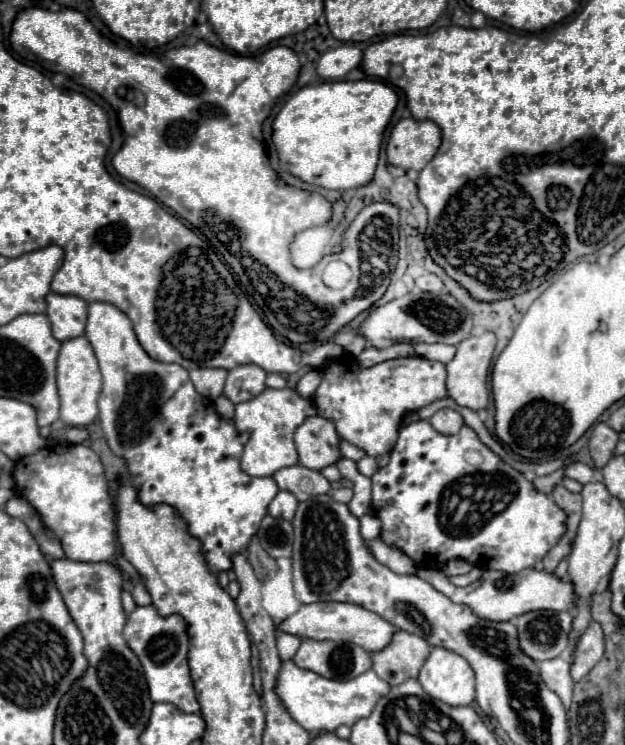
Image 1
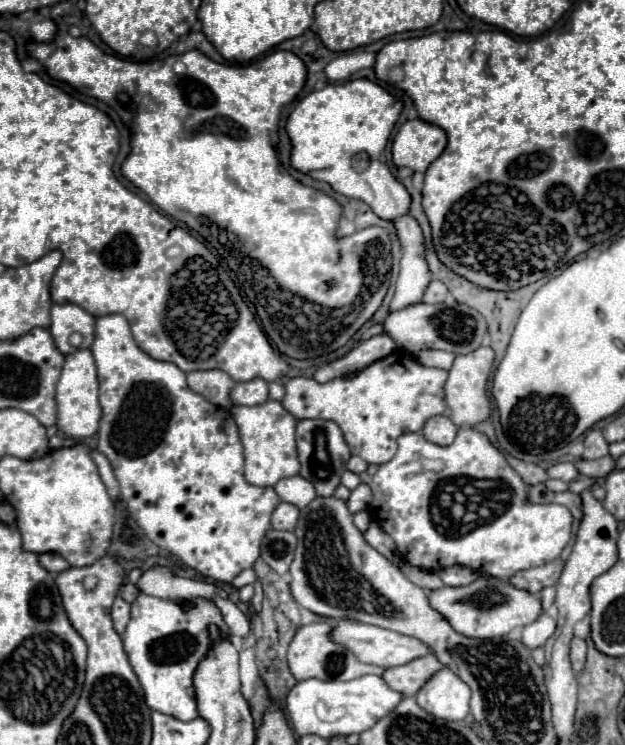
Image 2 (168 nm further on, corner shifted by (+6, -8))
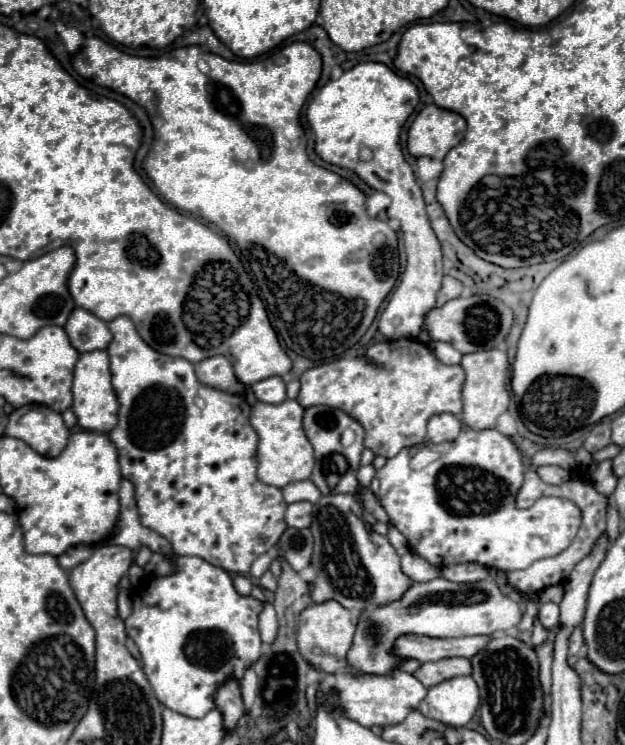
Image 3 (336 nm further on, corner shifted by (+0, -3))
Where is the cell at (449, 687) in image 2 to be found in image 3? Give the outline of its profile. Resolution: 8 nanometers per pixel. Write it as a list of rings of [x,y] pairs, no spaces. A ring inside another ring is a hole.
[[[454,677],[430,687],[418,709],[428,719],[452,727],[464,727],[474,717],[478,705],[480,695],[474,679]]]

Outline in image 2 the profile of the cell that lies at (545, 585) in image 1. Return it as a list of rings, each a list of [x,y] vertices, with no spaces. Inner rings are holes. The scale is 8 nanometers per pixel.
[[[480,576],[468,586],[460,586],[460,588],[444,586],[440,590],[430,592],[430,606],[442,612],[448,618],[448,622],[454,626],[454,630],[472,638],[504,636],[518,626],[532,624],[542,614],[542,602],[538,596],[530,594],[528,590],[512,586],[508,580],[498,580],[488,576]]]

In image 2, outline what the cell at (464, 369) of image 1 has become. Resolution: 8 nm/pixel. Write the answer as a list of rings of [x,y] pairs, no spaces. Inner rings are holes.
[[[480,346],[468,354],[456,356],[456,360],[448,372],[448,380],[444,384],[448,416],[456,426],[474,426],[478,422],[488,420],[490,400],[486,398],[486,382],[488,382],[490,370],[492,370],[492,362],[494,362],[494,350],[490,350],[488,346]]]

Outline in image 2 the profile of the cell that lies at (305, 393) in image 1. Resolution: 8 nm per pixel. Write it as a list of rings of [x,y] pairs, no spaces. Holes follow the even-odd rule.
[[[374,336],[370,340],[364,340],[360,342],[354,350],[350,350],[346,356],[318,368],[314,372],[314,380],[324,384],[324,382],[330,382],[334,378],[340,378],[340,376],[348,376],[348,374],[356,374],[360,370],[364,370],[366,366],[370,366],[372,362],[392,354],[396,350],[396,344],[392,342],[392,338],[388,336]]]

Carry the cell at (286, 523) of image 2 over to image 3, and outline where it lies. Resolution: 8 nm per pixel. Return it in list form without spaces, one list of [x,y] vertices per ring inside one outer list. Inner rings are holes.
[[[300,501],[300,503],[288,505],[286,523],[288,523],[288,527],[296,527],[296,529],[310,527],[310,523],[312,523],[312,503]]]

